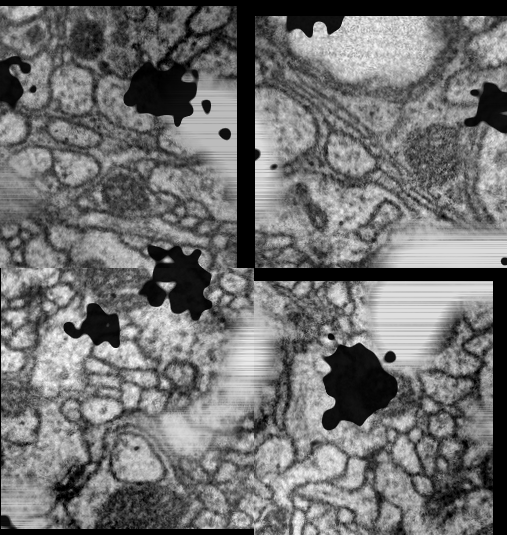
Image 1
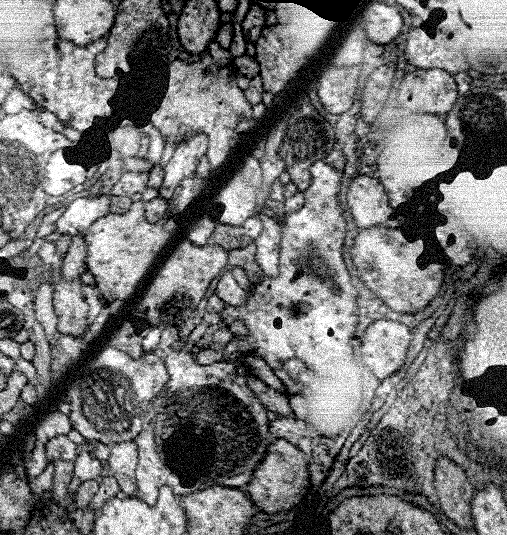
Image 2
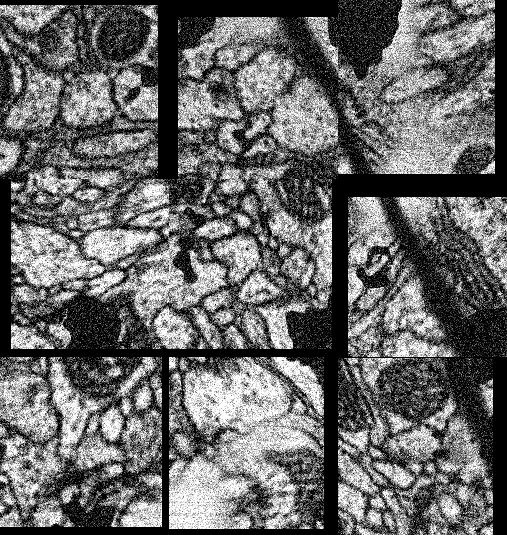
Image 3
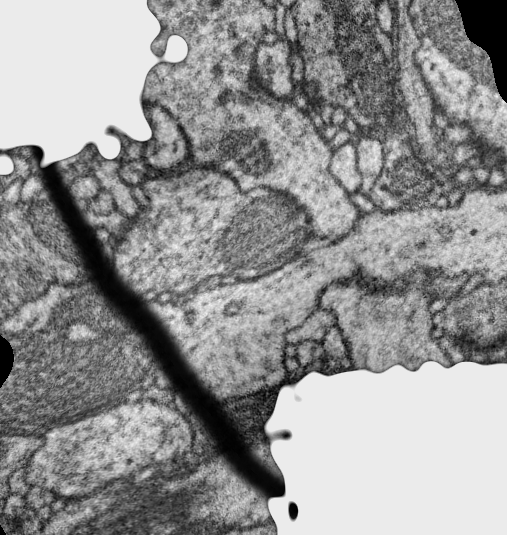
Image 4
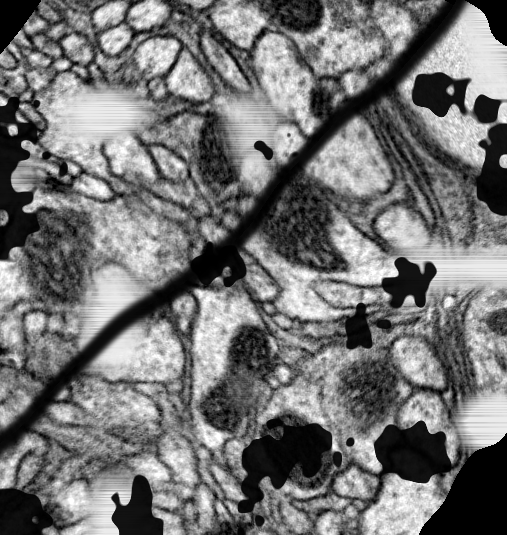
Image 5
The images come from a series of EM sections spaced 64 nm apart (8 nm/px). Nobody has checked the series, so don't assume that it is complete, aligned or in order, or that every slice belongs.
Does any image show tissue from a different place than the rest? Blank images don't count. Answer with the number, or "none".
4

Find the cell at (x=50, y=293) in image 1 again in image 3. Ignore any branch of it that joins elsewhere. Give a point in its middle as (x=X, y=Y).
(x=110, y=279)

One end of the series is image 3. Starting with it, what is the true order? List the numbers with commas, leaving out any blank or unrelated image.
3, 5, 2, 1

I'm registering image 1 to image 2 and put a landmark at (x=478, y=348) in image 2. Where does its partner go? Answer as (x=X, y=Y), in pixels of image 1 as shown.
(x=346, y=65)

